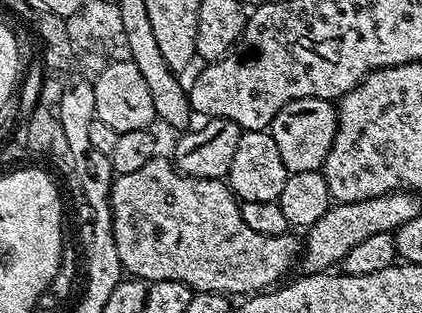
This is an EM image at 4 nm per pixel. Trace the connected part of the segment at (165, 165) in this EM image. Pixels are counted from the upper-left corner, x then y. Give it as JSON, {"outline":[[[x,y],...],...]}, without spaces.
{"outline":[[[156,155],[152,161],[145,163],[145,167],[140,167],[137,171],[118,174],[111,182],[111,223],[113,225],[113,239],[117,245],[117,255],[121,259],[124,270],[132,278],[146,281],[160,281],[161,279],[175,279],[177,283],[185,283],[185,287],[191,289],[192,294],[197,293],[243,293],[242,295],[255,295],[260,291],[267,291],[274,286],[285,273],[291,269],[291,264],[296,264],[297,258],[301,253],[301,245],[298,240],[291,238],[290,232],[281,235],[261,235],[258,231],[253,231],[241,219],[239,210],[240,202],[234,193],[231,192],[231,186],[226,180],[216,179],[214,177],[190,177],[180,173],[170,160],[167,161],[163,155]]]}

